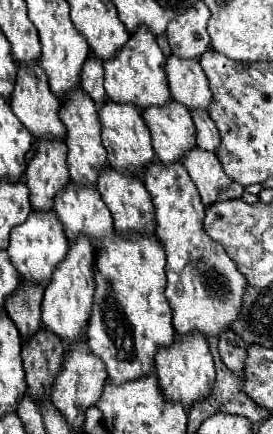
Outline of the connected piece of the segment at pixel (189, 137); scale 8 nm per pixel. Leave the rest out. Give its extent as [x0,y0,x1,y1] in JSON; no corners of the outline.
[143,100,195,164]

